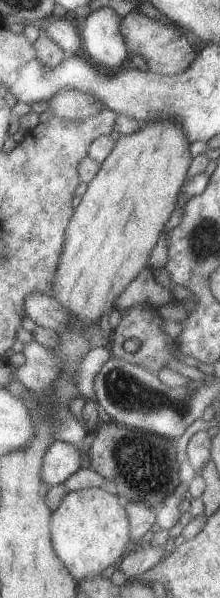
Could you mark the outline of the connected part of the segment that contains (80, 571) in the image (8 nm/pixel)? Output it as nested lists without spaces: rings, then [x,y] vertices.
[[[109,488],[70,491],[51,514],[51,541],[55,553],[76,581],[95,577],[109,566],[116,566],[131,549],[131,524],[119,498]]]

